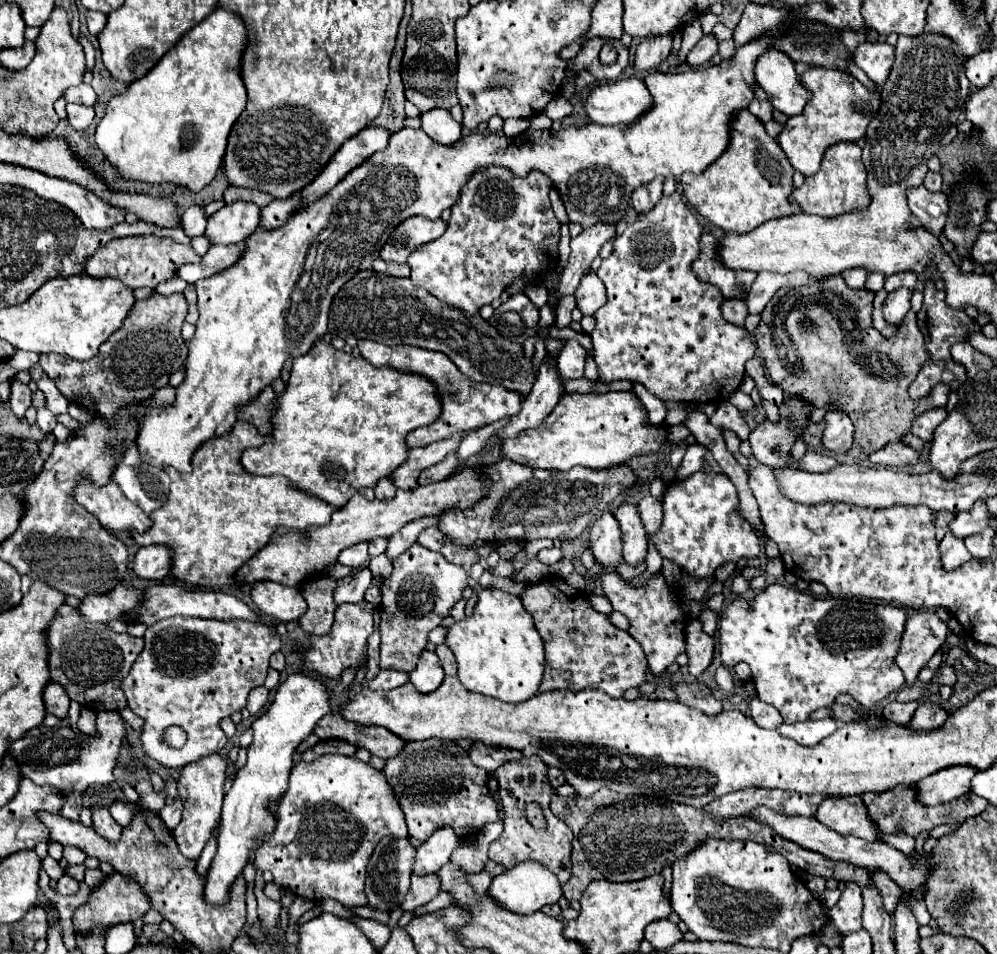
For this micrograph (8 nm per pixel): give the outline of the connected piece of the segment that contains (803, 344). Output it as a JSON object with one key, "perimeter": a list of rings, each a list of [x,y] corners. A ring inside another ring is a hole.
{"perimeter":[[[840,274],[814,282],[812,286],[784,286],[766,304],[760,324],[754,330],[758,352],[764,360],[764,366],[768,366],[766,370],[776,386],[780,386],[786,394],[800,392],[800,396],[808,396],[808,400],[812,400],[812,404],[816,404],[818,408],[826,408],[836,400],[842,406],[842,412],[850,416],[854,424],[854,442],[848,454],[852,454],[858,462],[868,460],[868,456],[880,450],[884,444],[900,440],[902,434],[910,430],[912,420],[924,410],[944,408],[951,391],[943,384],[933,389],[929,397],[921,398],[918,402],[908,396],[908,386],[914,382],[916,374],[930,358],[928,350],[924,348],[924,336],[922,332],[914,332],[914,336],[884,338],[872,326],[872,300],[874,292],[866,288],[848,288]],[[780,332],[788,336],[788,342],[784,342]]]}

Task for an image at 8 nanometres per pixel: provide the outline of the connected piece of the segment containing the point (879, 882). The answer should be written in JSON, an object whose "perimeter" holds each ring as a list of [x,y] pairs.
{"perimeter":[[[866,868],[866,870],[870,874],[870,880],[874,882],[874,886],[880,890],[880,894],[884,898],[884,908],[892,914],[898,898],[902,896],[902,890],[896,886],[896,882],[886,872],[880,872],[880,868]]]}

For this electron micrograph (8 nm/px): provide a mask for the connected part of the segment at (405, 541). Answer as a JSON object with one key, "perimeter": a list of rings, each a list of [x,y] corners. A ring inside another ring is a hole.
{"perimeter":[[[432,514],[432,516],[424,516],[420,520],[412,520],[400,532],[392,534],[390,542],[388,542],[388,550],[386,550],[386,554],[390,556],[390,560],[394,560],[396,556],[400,556],[400,552],[404,552],[406,548],[410,548],[416,542],[416,538],[420,536],[422,530],[426,530],[430,526],[438,528],[440,526],[440,516],[442,514]]]}

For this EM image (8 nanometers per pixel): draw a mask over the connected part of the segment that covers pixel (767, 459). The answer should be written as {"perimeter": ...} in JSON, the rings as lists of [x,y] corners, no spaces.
{"perimeter":[[[784,396],[784,402],[778,406],[778,414],[780,420],[772,422],[770,418],[764,418],[750,434],[750,446],[752,446],[752,454],[758,462],[772,466],[772,468],[784,468],[788,464],[792,446],[798,438],[802,438],[804,430],[810,426],[810,410],[814,406],[806,400],[802,400],[800,396]]]}

